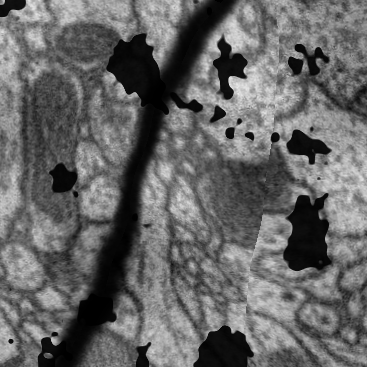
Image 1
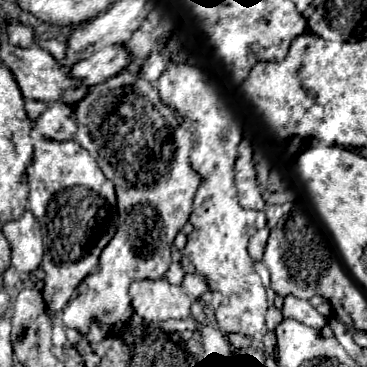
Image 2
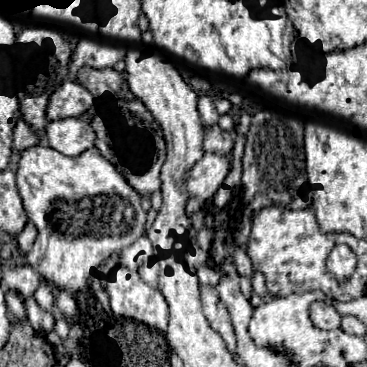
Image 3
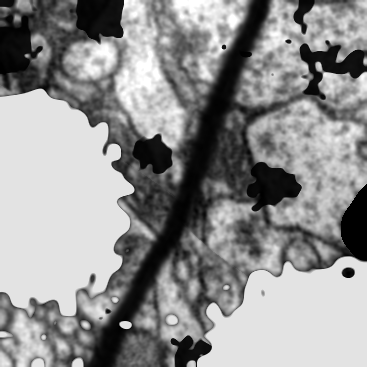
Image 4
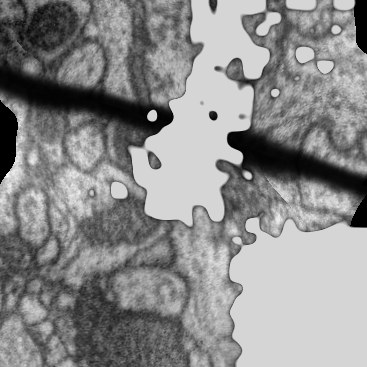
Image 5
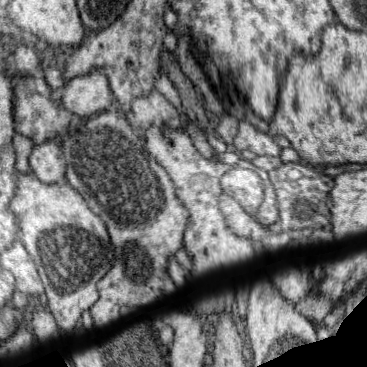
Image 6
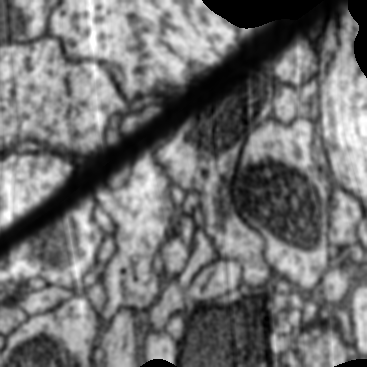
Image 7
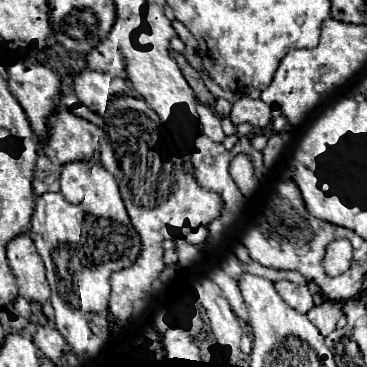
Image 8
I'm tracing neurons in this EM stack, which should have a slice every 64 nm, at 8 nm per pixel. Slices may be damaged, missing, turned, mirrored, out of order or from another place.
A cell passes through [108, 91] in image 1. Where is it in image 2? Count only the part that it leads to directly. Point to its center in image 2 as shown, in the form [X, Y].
[109, 62]

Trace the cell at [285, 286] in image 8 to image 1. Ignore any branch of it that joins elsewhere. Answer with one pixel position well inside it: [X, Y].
[318, 317]

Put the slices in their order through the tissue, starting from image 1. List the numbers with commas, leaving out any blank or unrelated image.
1, 5, 3, 4, 8, 7, 6, 2

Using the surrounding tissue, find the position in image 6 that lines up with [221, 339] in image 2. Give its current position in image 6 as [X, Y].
[191, 325]

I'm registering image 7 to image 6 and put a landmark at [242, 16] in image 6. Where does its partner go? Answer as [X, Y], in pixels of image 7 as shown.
[146, 37]

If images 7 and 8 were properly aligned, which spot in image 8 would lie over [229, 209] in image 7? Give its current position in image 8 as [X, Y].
[137, 254]

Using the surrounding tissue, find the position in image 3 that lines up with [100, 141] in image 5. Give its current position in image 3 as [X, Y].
[95, 139]

